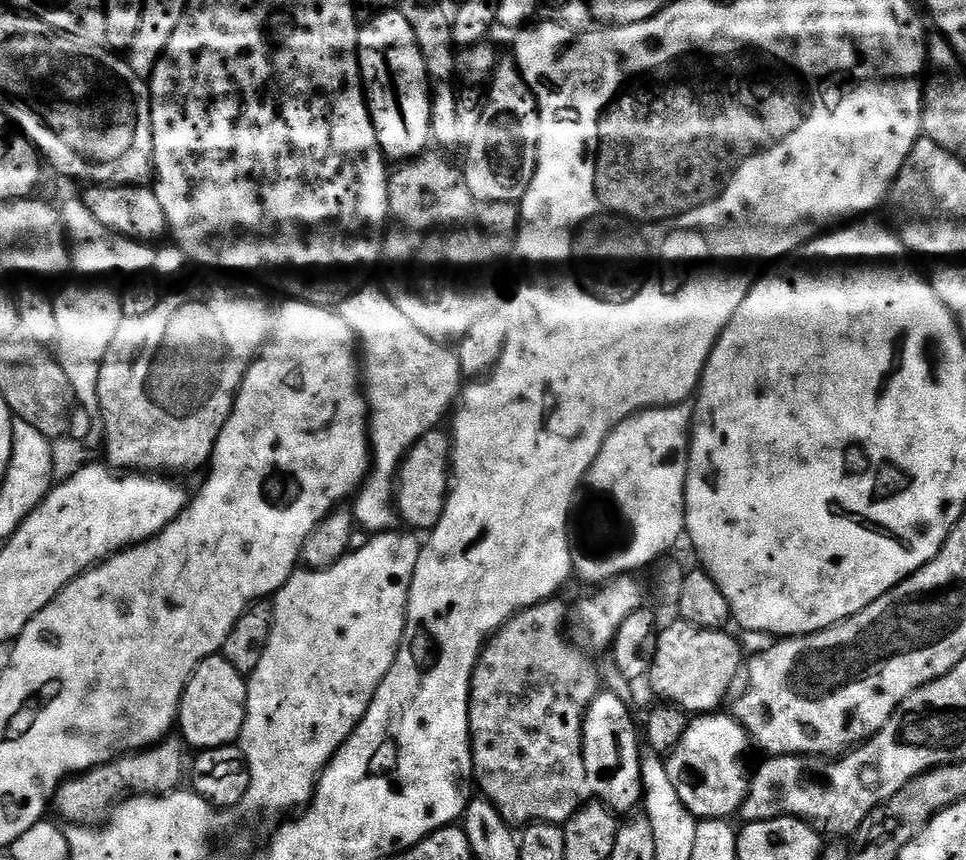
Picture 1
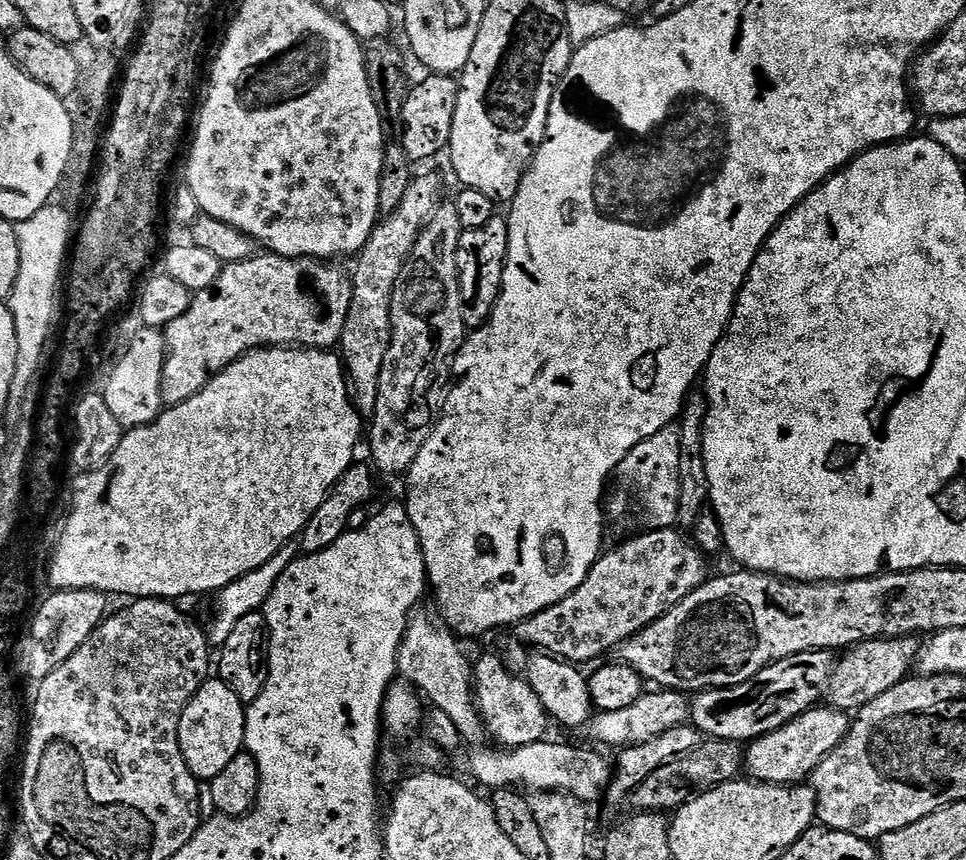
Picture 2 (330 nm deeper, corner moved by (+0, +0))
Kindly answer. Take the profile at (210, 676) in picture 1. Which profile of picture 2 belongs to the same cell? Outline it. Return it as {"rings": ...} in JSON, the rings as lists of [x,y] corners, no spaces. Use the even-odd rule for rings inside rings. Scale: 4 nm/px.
{"rings":[[[209,678],[204,685],[190,698],[178,726],[178,738],[182,754],[190,770],[201,782],[211,782],[239,752],[245,751],[244,735],[246,734],[246,706],[230,690],[225,680]]]}

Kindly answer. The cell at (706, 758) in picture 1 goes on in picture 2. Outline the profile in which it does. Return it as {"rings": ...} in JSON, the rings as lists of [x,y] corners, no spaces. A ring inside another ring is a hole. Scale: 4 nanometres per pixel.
{"rings":[[[831,706],[809,708],[798,718],[786,722],[786,726],[759,736],[747,745],[744,754],[747,775],[762,784],[803,785],[811,777],[818,762],[822,762],[822,758],[838,747],[842,738],[846,738],[849,723],[847,711]]]}

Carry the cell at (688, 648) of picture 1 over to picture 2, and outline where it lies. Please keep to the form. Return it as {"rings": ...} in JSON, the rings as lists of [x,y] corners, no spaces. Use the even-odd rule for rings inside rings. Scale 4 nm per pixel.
{"rings":[[[828,650],[803,652],[782,658],[762,669],[755,680],[747,680],[729,688],[708,688],[705,692],[695,693],[690,700],[690,722],[701,734],[713,740],[751,742],[786,726],[786,722],[819,705],[833,667],[834,656]]]}

